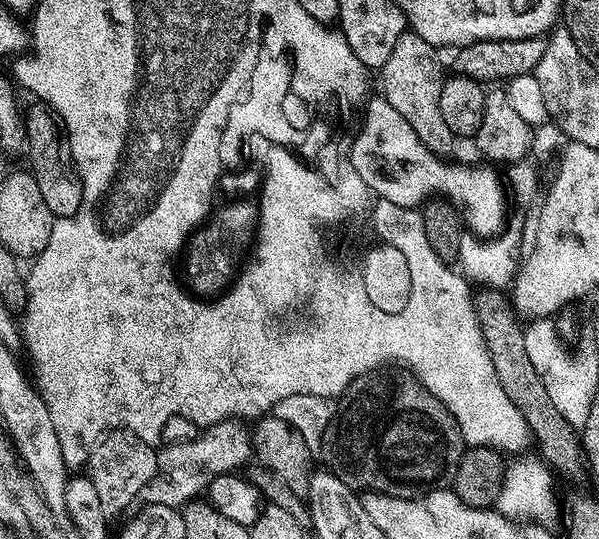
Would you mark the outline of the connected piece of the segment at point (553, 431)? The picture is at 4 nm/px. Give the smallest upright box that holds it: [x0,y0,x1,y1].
[472,288,583,478]

